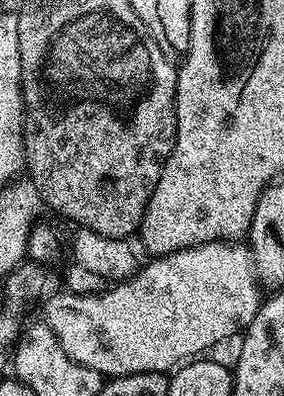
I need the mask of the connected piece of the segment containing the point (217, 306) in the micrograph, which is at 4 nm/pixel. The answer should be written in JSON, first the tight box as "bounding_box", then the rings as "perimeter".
{"bounding_box":[41,241,261,380],"perimeter":[[[238,241],[206,242],[172,254],[160,254],[150,261],[144,270],[143,267],[136,269],[131,278],[114,283],[98,294],[60,292],[42,303],[41,321],[57,336],[57,344],[61,344],[69,360],[103,375],[107,380],[149,372],[167,374],[206,355],[203,353],[210,346],[233,337],[235,333],[236,337],[257,316],[261,287],[255,277],[255,266],[251,263],[251,251],[246,245]]]}

